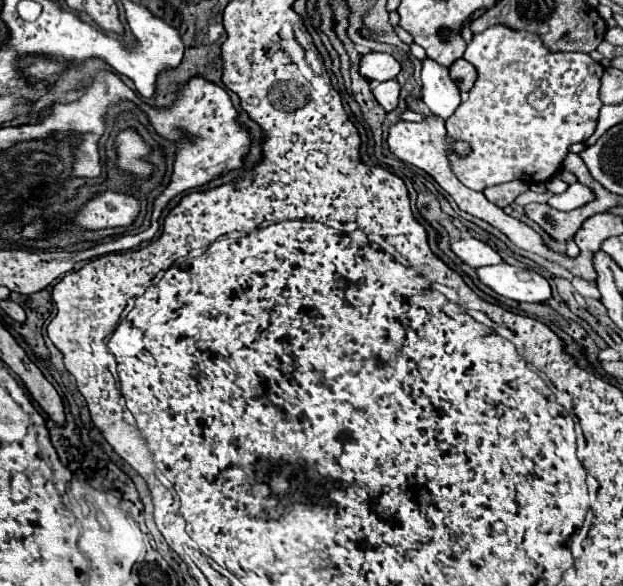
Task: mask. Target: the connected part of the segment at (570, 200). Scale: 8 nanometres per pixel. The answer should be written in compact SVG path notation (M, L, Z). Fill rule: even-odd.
M575 182L563 194L551 196L547 204L557 208L557 210L575 210L575 208L587 204L589 200L593 200L593 190L589 186L583 186L583 184Z

